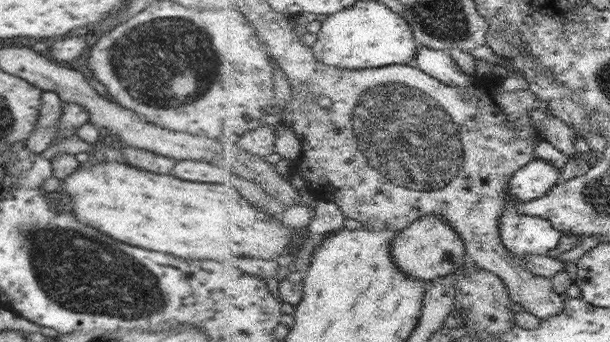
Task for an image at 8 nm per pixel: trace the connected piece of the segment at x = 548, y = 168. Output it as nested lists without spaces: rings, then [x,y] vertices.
[[[533,159],[511,179],[510,195],[524,203],[540,199],[553,191],[562,180],[562,170],[545,159]]]

